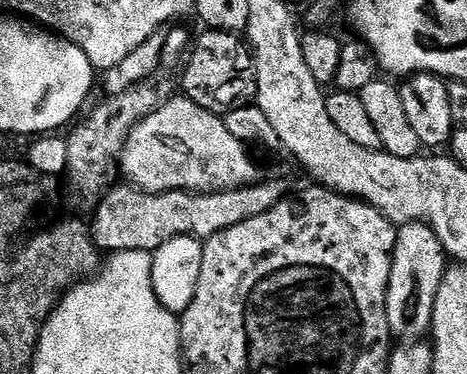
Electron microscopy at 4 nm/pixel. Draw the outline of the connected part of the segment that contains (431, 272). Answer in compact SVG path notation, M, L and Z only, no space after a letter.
M404 223L396 230L387 290L387 320L396 340L419 341L430 332L437 289L441 289L448 266L447 252L443 250L437 233L433 233L426 223Z

